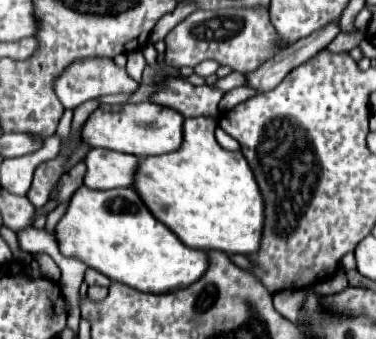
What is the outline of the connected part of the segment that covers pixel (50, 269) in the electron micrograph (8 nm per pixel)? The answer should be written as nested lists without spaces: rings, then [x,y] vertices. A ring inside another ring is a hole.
[[[35,254],[35,260],[37,260],[37,264],[41,266],[43,276],[51,278],[53,282],[59,280],[59,268],[57,268],[57,264],[55,264],[49,256],[45,256],[45,254]]]

